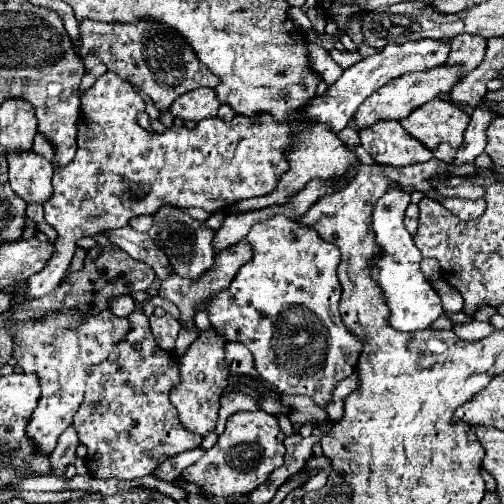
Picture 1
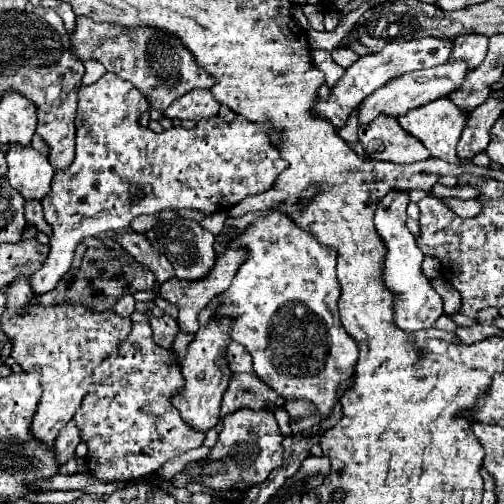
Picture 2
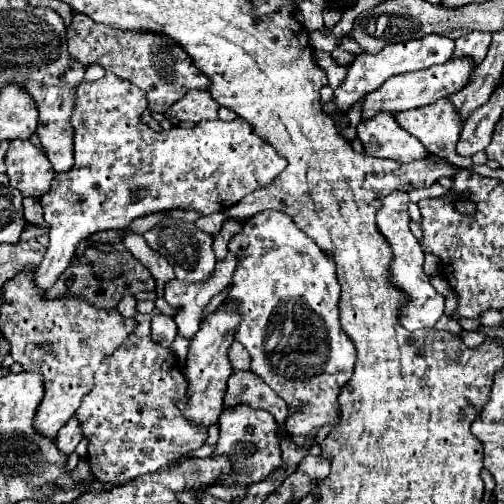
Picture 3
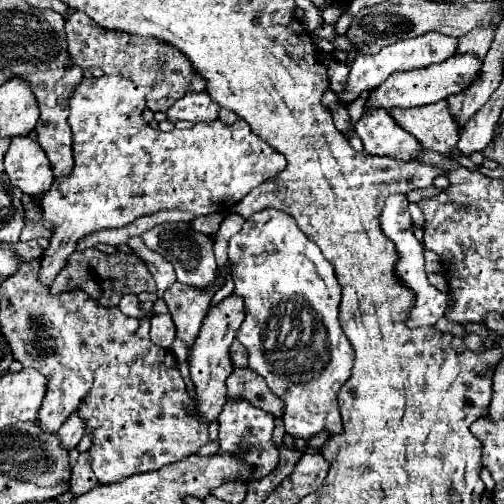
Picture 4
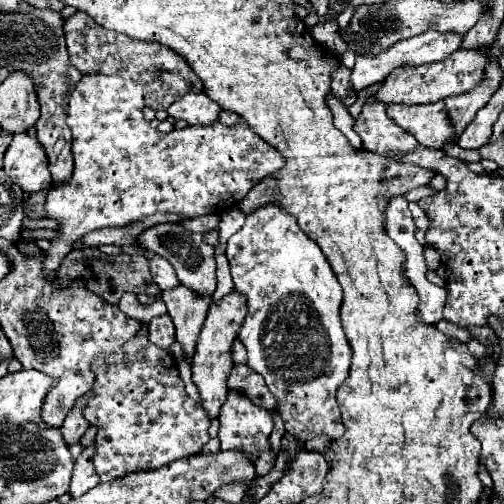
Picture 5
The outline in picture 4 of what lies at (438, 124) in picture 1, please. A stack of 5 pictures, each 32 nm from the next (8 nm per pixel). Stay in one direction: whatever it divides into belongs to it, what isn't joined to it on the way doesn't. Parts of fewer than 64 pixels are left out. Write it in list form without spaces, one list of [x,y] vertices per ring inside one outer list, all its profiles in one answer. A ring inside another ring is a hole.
[[[436,102],[432,106],[416,106],[416,108],[394,108],[390,110],[390,116],[396,120],[398,126],[402,126],[406,132],[418,138],[418,142],[426,150],[440,152],[442,156],[448,156],[456,162],[460,162],[466,168],[472,168],[474,162],[464,156],[454,156],[452,150],[456,148],[460,124],[452,116],[448,102]]]

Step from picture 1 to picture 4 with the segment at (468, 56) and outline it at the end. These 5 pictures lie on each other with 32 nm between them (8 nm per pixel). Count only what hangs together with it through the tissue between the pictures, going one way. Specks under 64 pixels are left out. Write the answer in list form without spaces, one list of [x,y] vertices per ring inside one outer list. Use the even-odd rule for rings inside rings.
[[[474,28],[466,36],[458,38],[456,54],[474,54],[478,58],[484,58],[492,38],[494,38],[494,28]]]

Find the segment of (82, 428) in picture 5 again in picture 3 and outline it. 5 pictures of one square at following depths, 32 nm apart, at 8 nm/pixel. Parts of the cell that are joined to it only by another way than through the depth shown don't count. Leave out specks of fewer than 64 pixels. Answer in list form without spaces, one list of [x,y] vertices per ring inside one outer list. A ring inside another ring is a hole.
[[[70,418],[68,424],[64,424],[56,436],[56,446],[60,448],[60,452],[64,456],[70,456],[74,452],[74,448],[78,446],[78,442],[82,440],[82,428],[78,424],[76,418]]]

